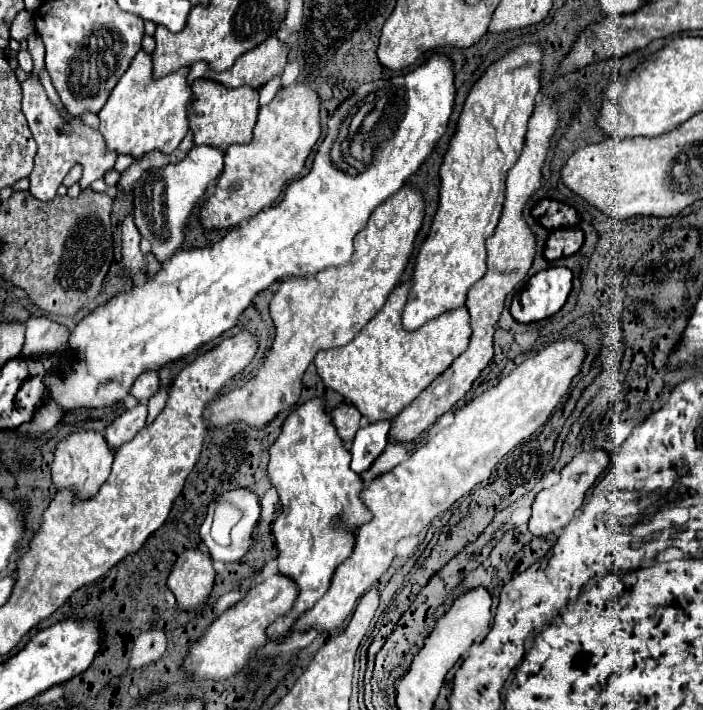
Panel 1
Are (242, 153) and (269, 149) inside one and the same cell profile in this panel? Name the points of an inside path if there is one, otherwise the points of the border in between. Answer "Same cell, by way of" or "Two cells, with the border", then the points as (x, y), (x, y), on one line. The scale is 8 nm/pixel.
Same cell, by way of (255, 151)

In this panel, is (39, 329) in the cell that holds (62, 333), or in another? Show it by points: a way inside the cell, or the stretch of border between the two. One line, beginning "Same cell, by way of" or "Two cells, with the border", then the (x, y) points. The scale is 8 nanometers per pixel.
Same cell, by way of (37, 342)

